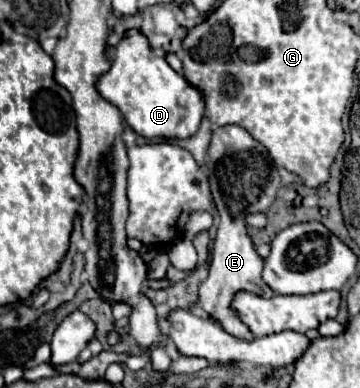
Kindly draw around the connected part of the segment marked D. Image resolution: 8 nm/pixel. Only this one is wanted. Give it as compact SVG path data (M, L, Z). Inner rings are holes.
M127 29L115 45L111 69L99 77L97 89L121 111L127 125L145 139L185 139L199 129L205 111L205 101L199 89L173 71L163 57L153 57L153 49L139 29Z

